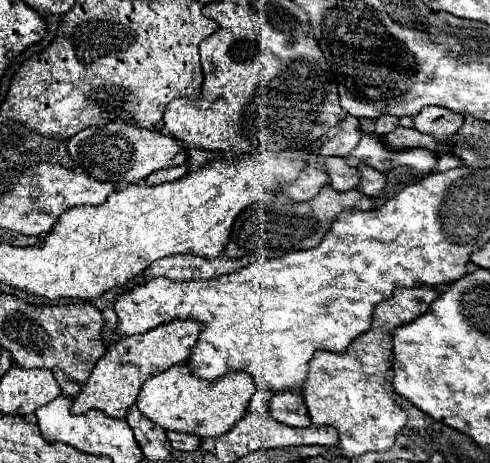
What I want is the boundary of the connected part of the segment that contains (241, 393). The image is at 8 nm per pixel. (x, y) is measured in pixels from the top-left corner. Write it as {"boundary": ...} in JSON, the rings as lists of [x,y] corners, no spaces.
{"boundary":[[[173,365],[141,385],[137,407],[147,419],[165,431],[179,431],[205,439],[219,437],[233,429],[233,425],[247,413],[247,403],[253,393],[255,385],[247,373],[229,373],[221,379],[205,381],[195,377],[187,365]]]}

